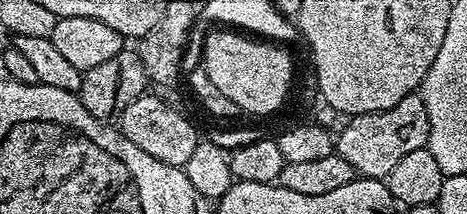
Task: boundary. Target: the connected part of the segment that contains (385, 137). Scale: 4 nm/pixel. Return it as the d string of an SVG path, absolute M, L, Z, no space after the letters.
M419 93L401 97L397 105L384 111L352 115L344 123L347 124L343 128L338 128L335 150L353 165L356 176L365 179L386 180L389 169L396 167L408 153L427 146L431 132L429 113L425 113L425 101Z

